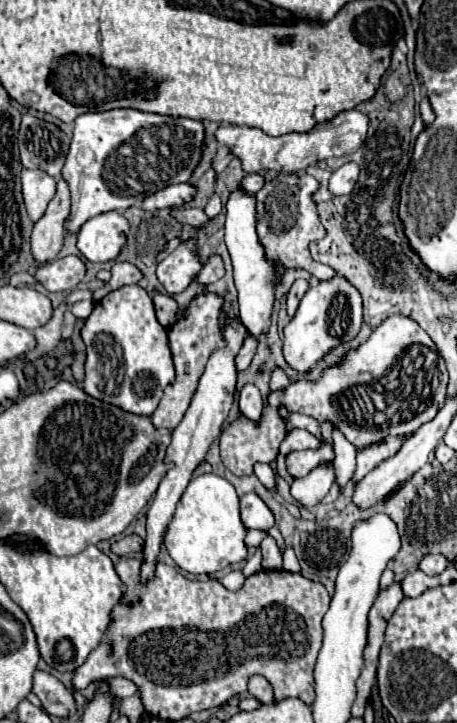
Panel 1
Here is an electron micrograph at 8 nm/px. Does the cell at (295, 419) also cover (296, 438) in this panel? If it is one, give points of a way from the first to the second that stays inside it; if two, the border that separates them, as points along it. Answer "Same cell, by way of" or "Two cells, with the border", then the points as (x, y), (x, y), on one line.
Two cells, with the border (286, 435), (289, 433), (289, 429), (299, 427), (309, 431), (316, 437), (323, 437)

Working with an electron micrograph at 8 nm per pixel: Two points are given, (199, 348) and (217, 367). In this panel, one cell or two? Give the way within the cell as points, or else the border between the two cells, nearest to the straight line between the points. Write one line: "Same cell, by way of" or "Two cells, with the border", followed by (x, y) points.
Two cells, with the border (173, 430), (183, 420), (187, 409), (190, 407), (209, 357), (215, 351), (227, 346), (227, 341), (223, 337), (223, 319)

